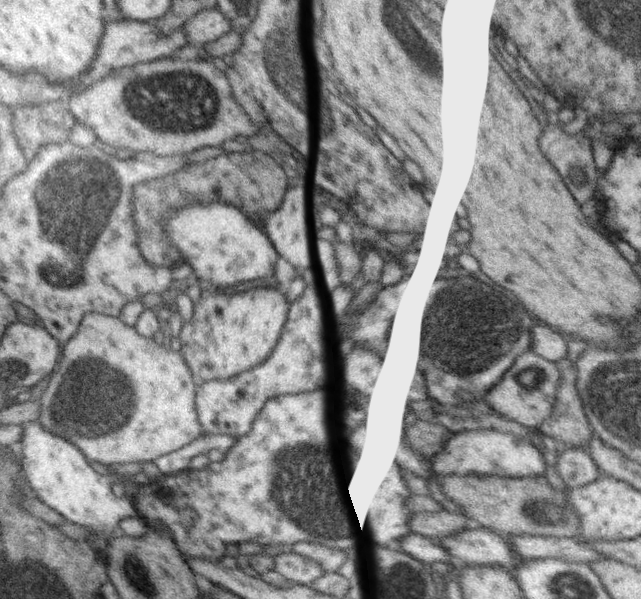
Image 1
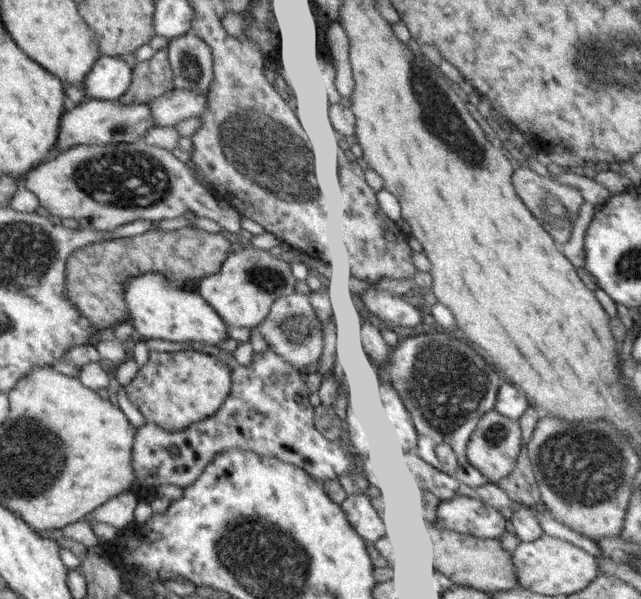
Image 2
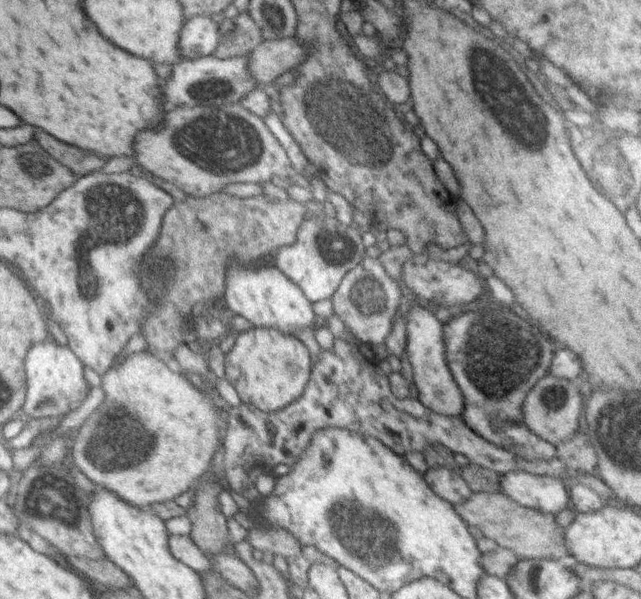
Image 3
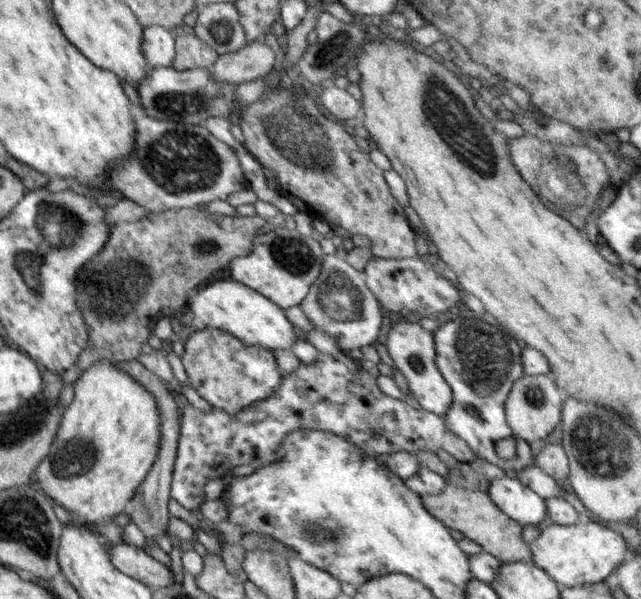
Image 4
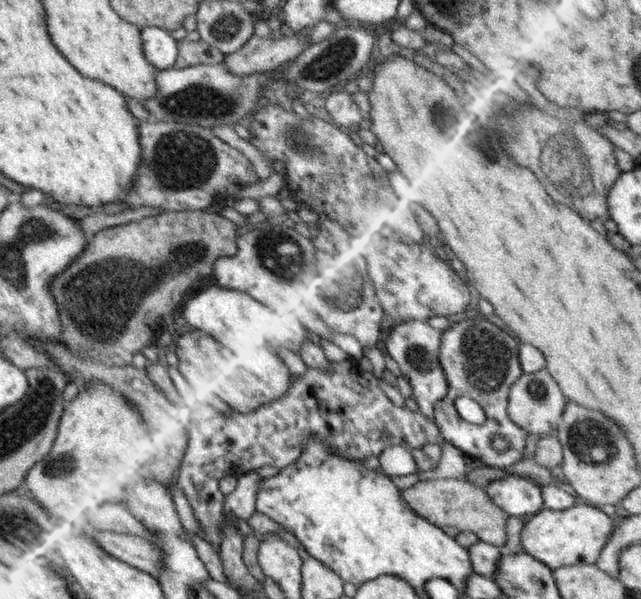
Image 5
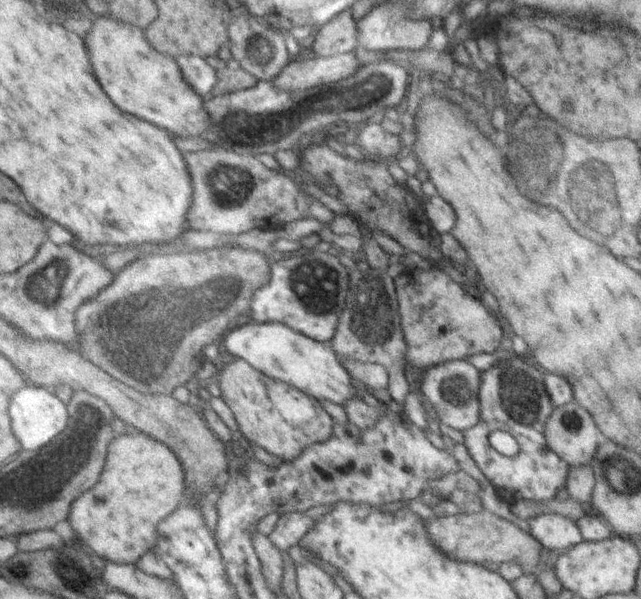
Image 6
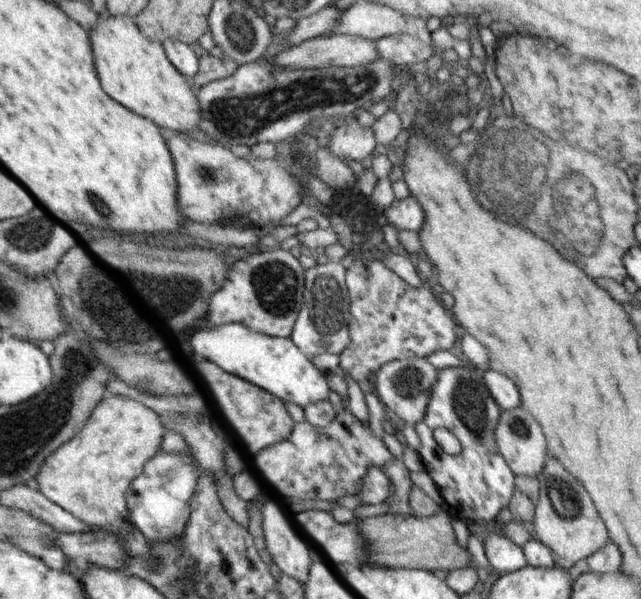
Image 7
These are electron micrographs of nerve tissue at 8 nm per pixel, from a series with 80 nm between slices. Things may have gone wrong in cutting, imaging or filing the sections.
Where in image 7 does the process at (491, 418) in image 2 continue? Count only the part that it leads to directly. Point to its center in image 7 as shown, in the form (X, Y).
(521, 442)

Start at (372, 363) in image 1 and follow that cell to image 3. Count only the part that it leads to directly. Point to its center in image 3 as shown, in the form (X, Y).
(436, 390)

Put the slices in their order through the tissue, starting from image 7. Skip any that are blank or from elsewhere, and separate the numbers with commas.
7, 6, 5, 4, 3, 2, 1

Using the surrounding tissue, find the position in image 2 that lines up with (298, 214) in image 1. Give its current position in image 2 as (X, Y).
(240, 277)

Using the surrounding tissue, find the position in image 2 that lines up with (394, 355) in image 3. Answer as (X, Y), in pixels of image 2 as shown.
(329, 387)

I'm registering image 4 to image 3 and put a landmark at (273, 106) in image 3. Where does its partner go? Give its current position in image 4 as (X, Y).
(222, 127)

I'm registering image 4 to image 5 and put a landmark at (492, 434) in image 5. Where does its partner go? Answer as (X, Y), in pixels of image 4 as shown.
(498, 437)

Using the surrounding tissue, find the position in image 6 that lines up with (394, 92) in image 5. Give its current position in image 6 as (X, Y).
(428, 117)

